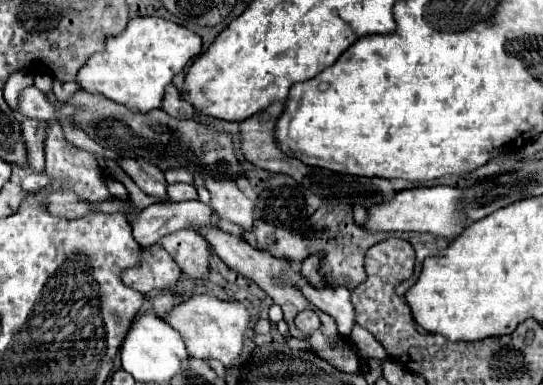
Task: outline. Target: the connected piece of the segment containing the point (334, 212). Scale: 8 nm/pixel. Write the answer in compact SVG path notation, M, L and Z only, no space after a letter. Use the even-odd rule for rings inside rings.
M277 173L277 175L269 177L265 189L259 193L259 199L255 201L253 215L255 215L253 227L249 231L243 231L243 239L249 245L253 245L259 251L267 251L277 259L287 259L291 263L301 263L305 257L309 257L317 251L325 251L325 259L321 263L321 275L325 277L327 285L333 285L333 287L345 285L349 291L367 279L363 259L365 259L365 251L371 245L377 245L377 243L381 243L385 239L391 239L391 237L405 239L413 245L413 249L417 253L415 273L405 285L397 287L397 293L401 297L411 287L411 283L417 279L423 259L433 255L433 253L439 253L447 247L447 239L437 237L437 235L425 235L425 233L369 233L353 221L351 205L341 203L341 201L331 203L331 201L323 199L321 195L313 193L311 189L301 187L297 181L293 181L293 177L289 177L285 173Z

